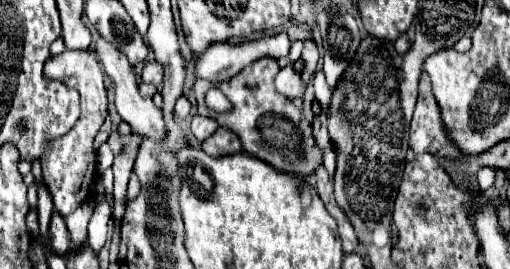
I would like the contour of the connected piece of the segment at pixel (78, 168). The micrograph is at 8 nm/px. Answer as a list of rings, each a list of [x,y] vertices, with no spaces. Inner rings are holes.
[[[64,51],[58,57],[50,57],[44,65],[44,75],[48,79],[58,79],[66,85],[72,85],[80,93],[80,117],[76,127],[72,127],[66,137],[56,137],[48,149],[44,149],[42,157],[42,173],[54,197],[54,207],[60,215],[68,215],[74,207],[80,207],[94,195],[96,181],[96,153],[94,153],[94,137],[98,135],[98,125],[106,119],[108,99],[104,87],[104,71],[96,61],[92,51]]]

